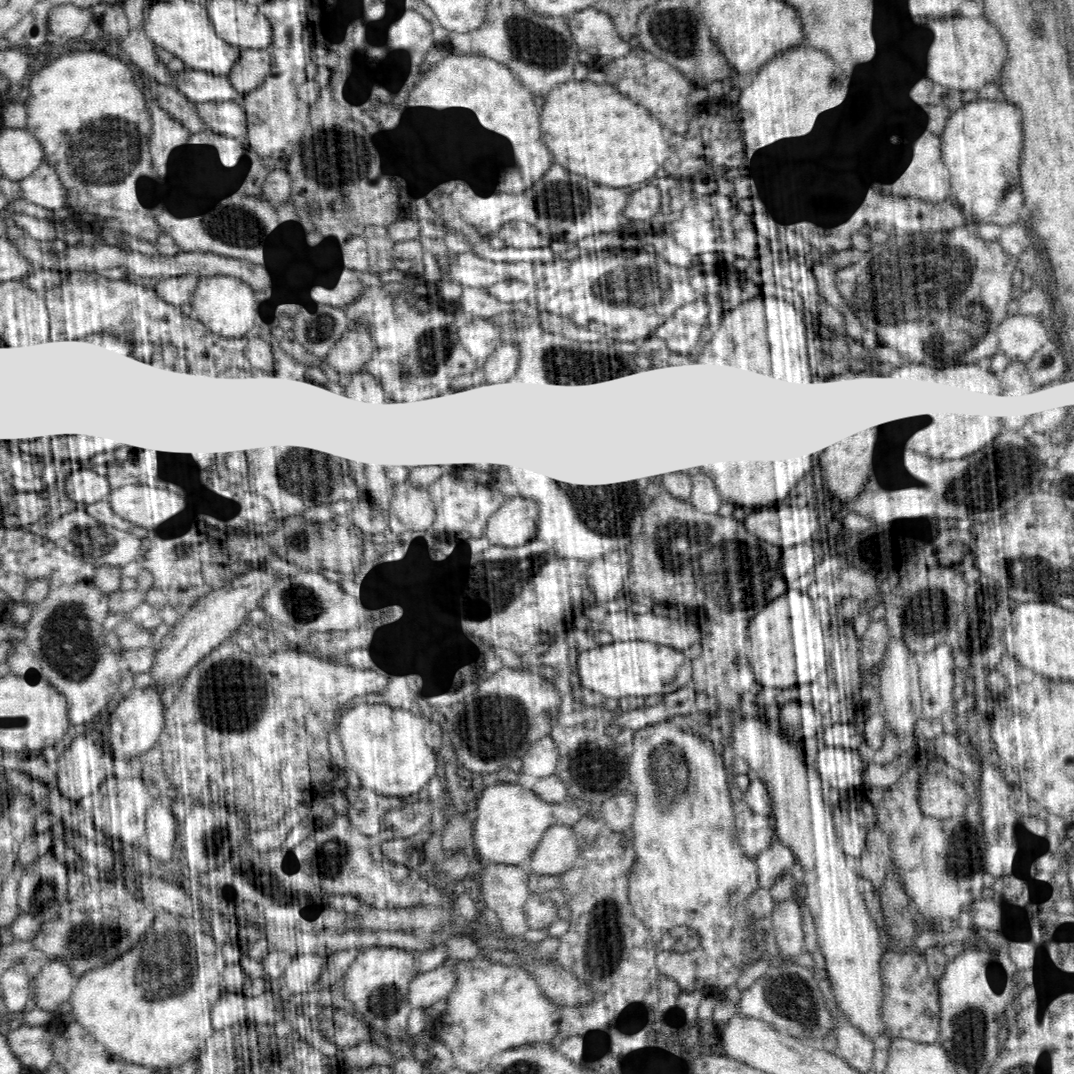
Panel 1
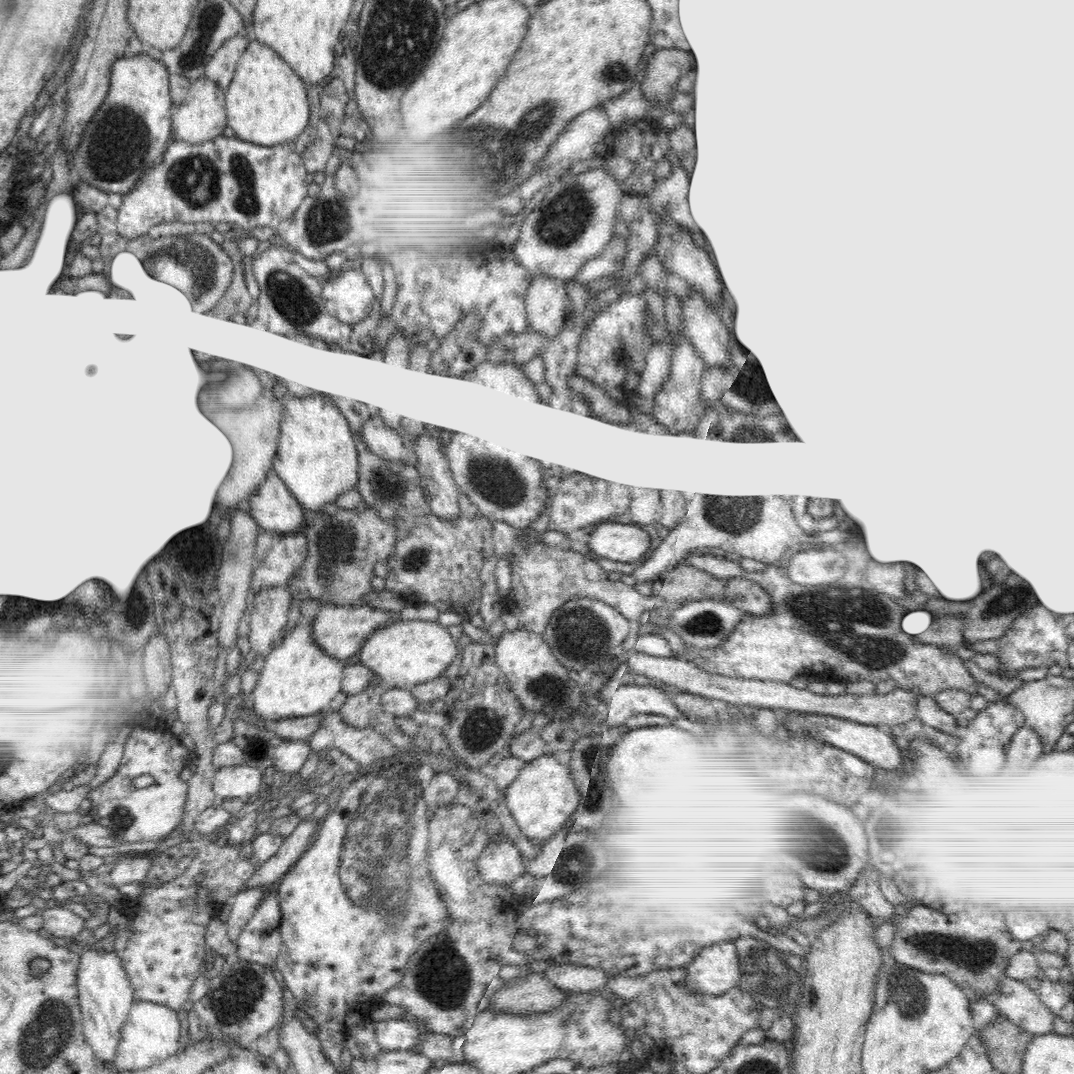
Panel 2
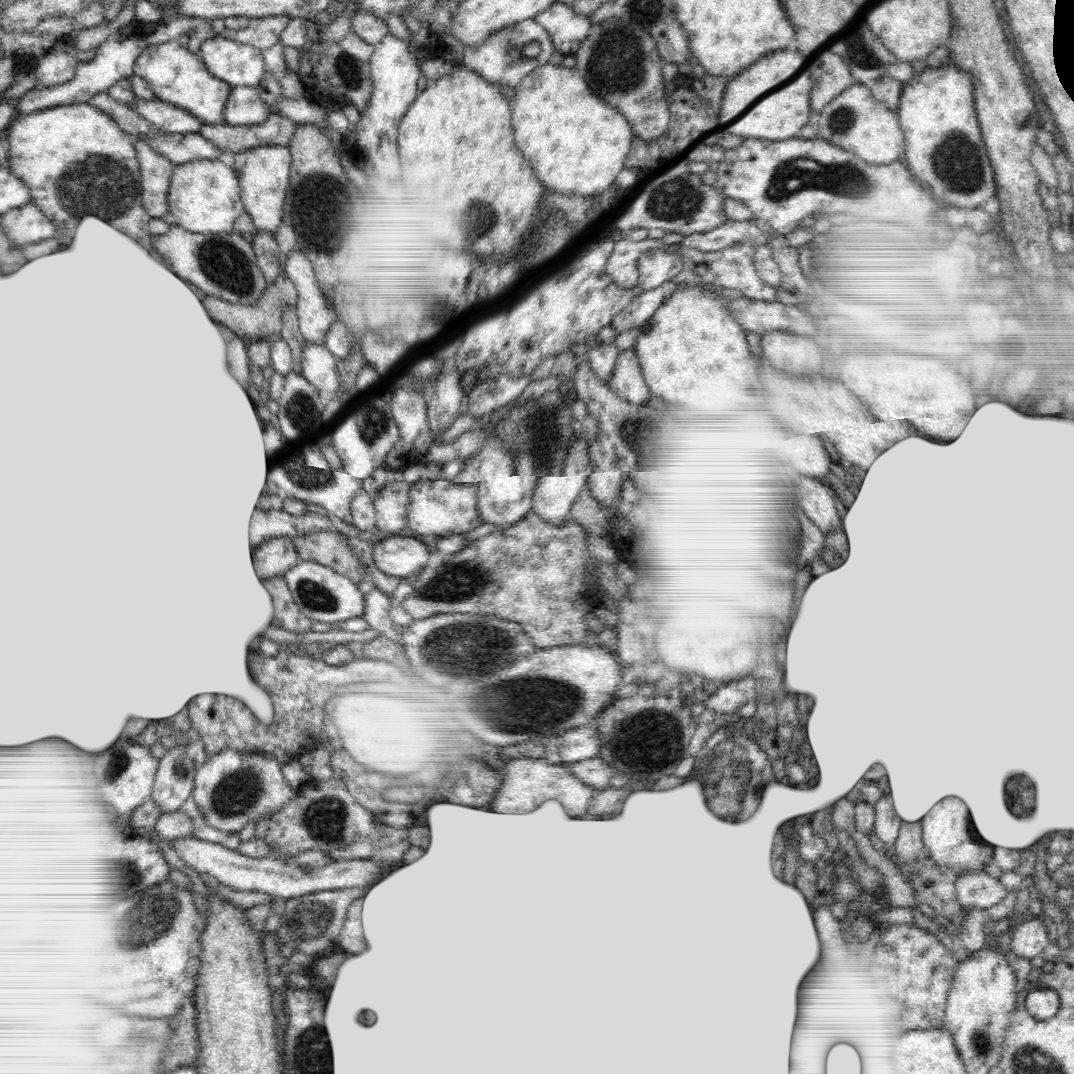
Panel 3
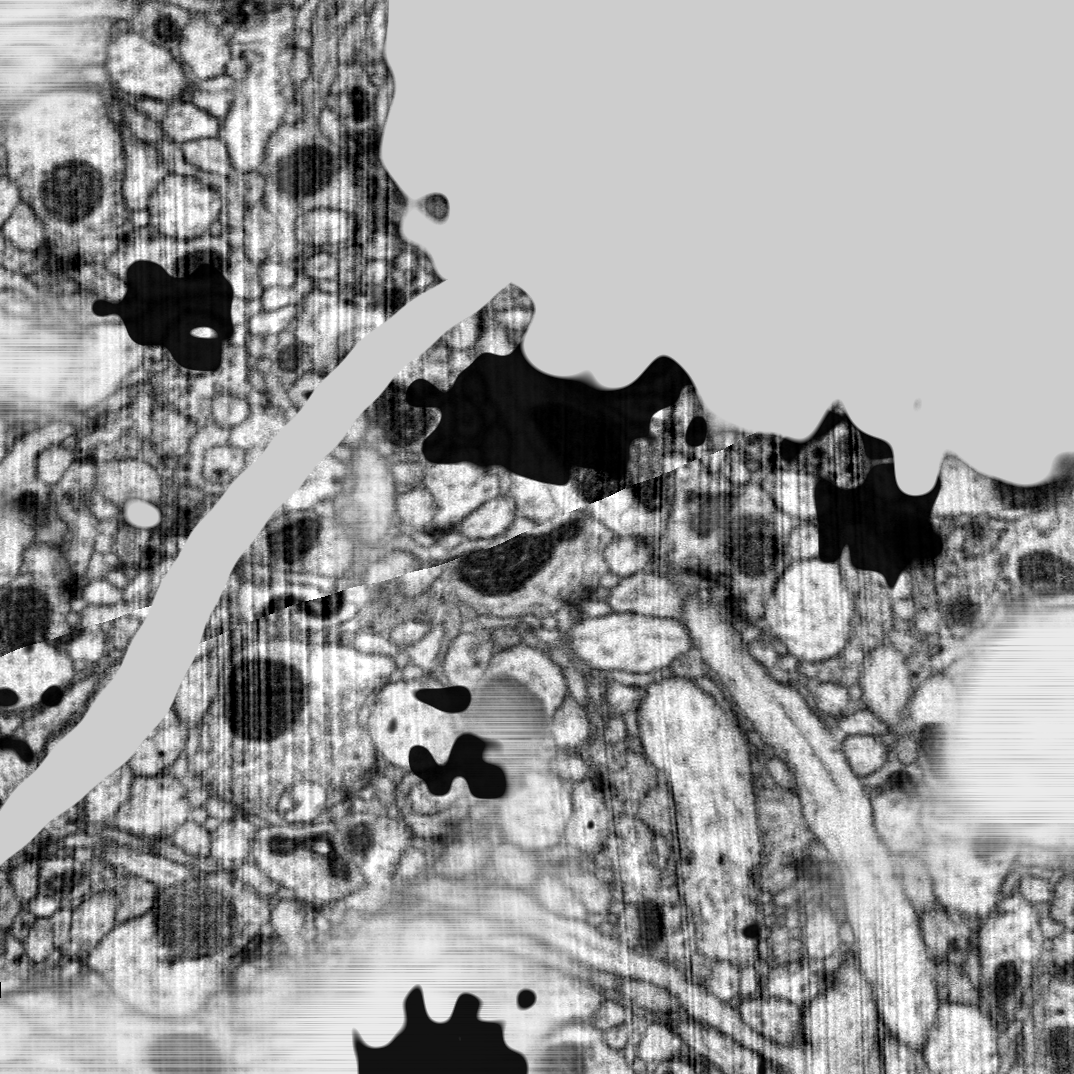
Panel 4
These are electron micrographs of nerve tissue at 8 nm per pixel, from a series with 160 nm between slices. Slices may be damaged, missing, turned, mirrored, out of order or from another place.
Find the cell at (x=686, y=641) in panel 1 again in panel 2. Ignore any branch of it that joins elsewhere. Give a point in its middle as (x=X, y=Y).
(x=343, y=633)

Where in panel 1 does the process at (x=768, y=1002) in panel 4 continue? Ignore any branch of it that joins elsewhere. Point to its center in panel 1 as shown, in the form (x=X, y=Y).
(x=791, y=1061)

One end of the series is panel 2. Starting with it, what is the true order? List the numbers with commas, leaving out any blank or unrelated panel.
2, 3, 1, 4

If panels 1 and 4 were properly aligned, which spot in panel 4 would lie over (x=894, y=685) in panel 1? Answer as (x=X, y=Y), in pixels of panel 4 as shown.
(x=931, y=677)

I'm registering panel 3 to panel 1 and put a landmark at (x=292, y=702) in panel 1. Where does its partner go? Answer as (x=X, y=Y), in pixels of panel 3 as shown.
(x=289, y=685)

